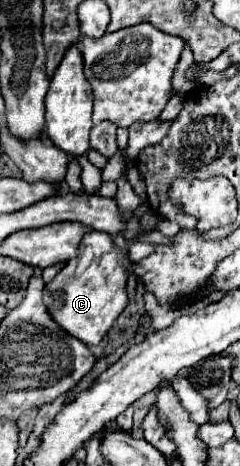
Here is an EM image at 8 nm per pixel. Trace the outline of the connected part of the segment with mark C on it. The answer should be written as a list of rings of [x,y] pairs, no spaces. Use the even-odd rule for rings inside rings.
[[[101,231],[85,233],[79,255],[71,259],[43,289],[43,303],[49,315],[63,331],[77,337],[81,343],[99,345],[129,303],[125,291],[129,267],[129,257],[113,245],[111,235]]]

